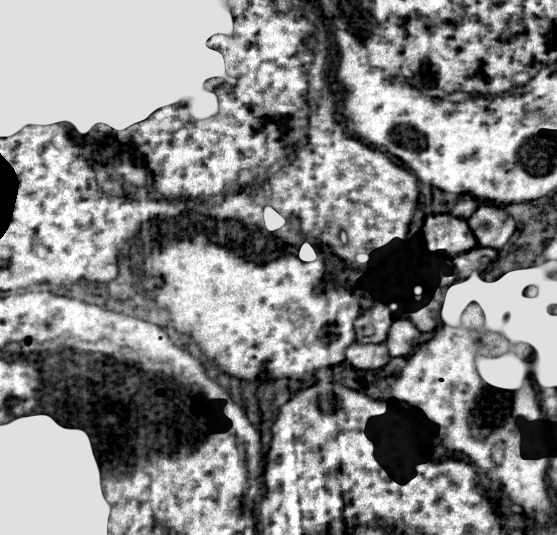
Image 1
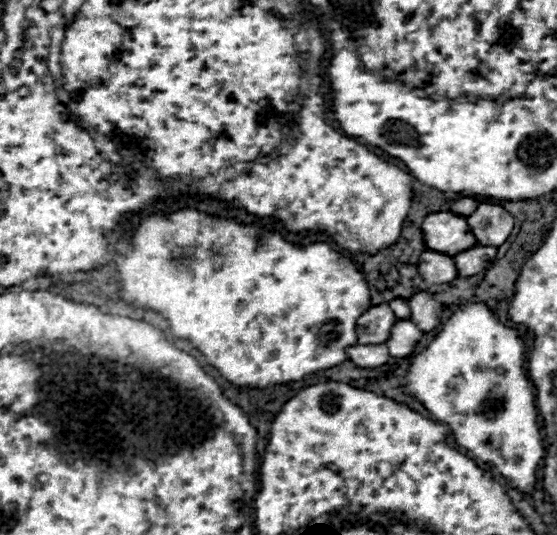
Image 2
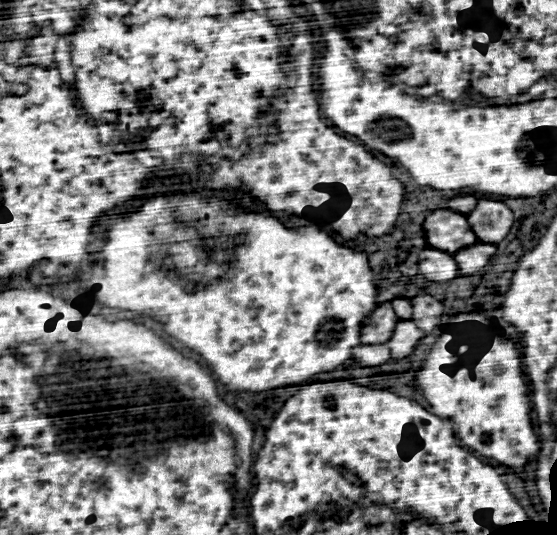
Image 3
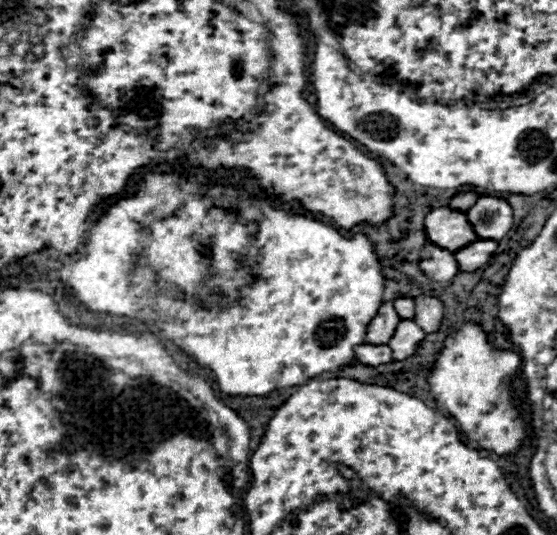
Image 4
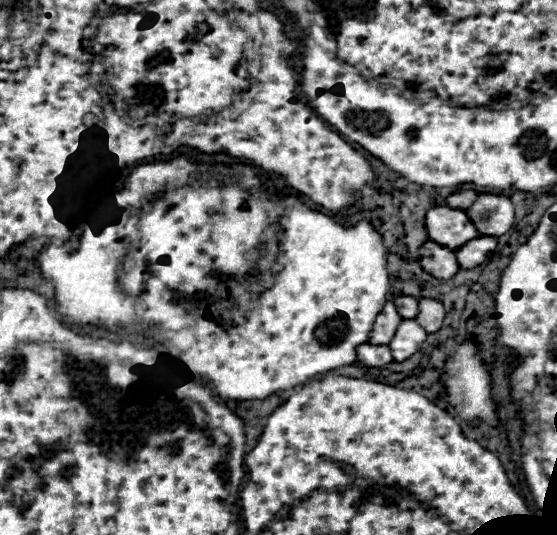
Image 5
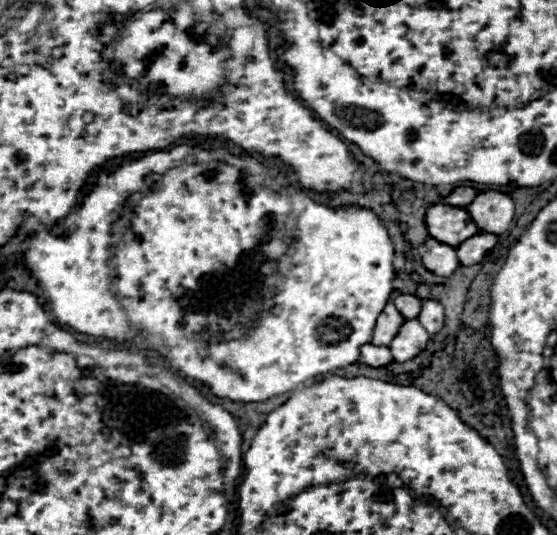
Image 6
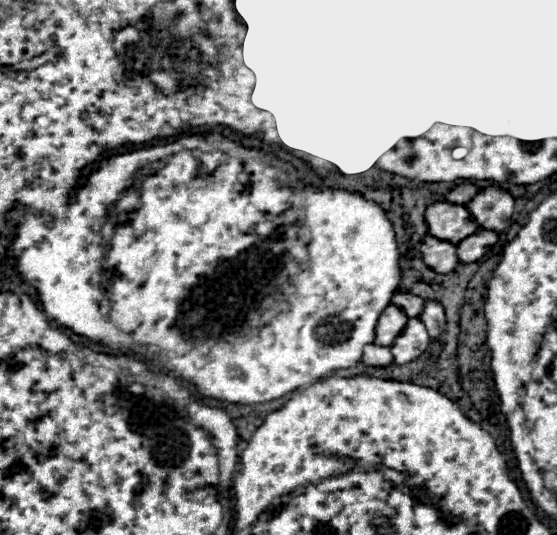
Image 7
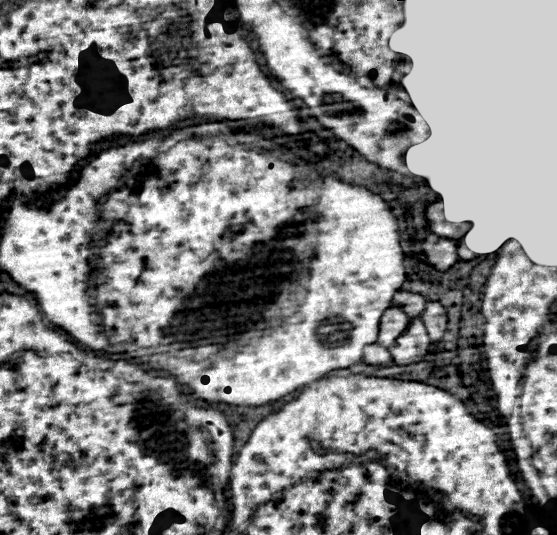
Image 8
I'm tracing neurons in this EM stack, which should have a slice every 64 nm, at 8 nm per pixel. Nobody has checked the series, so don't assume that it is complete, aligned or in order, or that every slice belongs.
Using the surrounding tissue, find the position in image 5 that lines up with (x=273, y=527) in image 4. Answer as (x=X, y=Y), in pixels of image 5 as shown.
(x=273, y=527)

